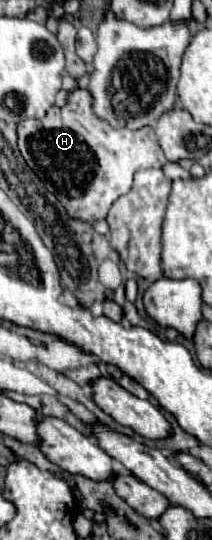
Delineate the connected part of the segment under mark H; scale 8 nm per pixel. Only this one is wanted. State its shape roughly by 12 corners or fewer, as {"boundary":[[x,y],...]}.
{"boundary":[[76,89],[18,123],[18,149],[66,213],[104,219],[140,169],[150,127],[114,129]]}

